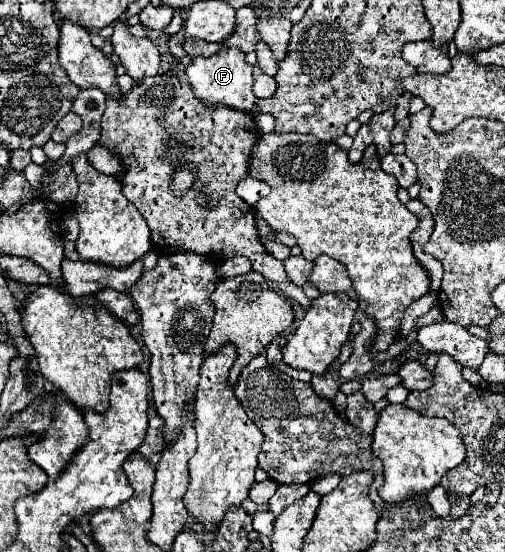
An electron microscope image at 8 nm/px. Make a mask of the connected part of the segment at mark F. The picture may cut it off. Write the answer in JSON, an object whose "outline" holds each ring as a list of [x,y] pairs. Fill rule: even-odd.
{"outline":[[[221,47],[211,57],[195,57],[185,73],[195,97],[209,107],[225,105],[237,111],[251,111],[255,107],[257,99],[253,95],[253,67],[245,61],[245,53],[239,49]]]}

